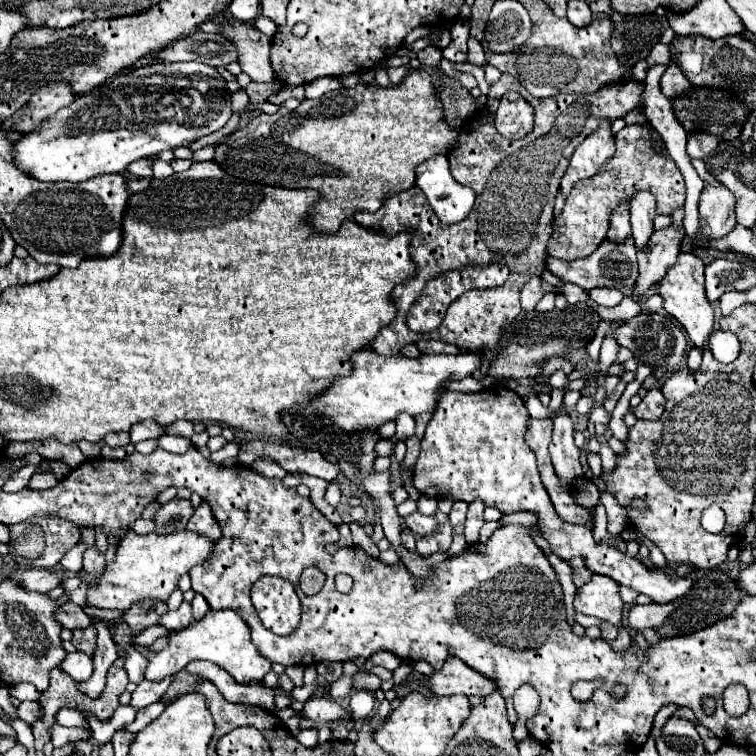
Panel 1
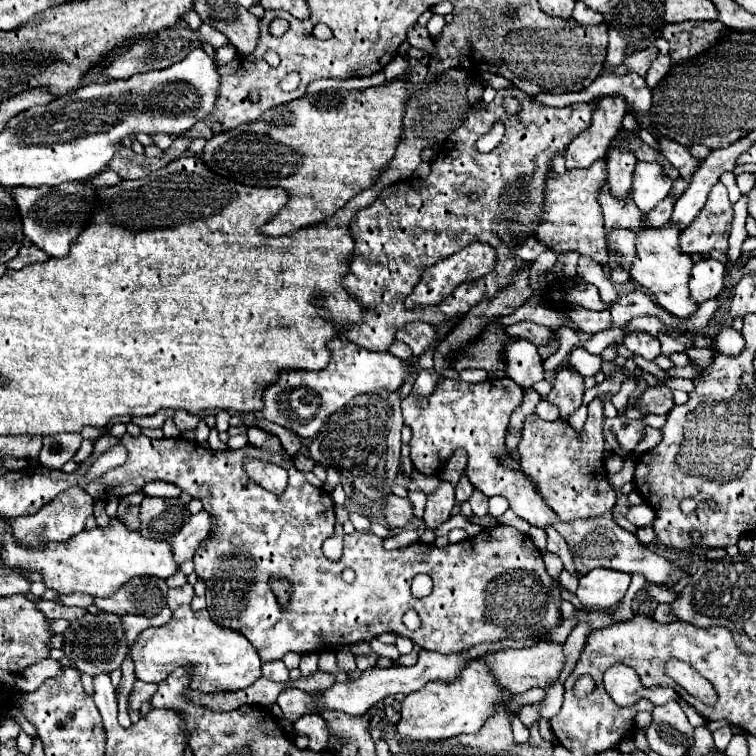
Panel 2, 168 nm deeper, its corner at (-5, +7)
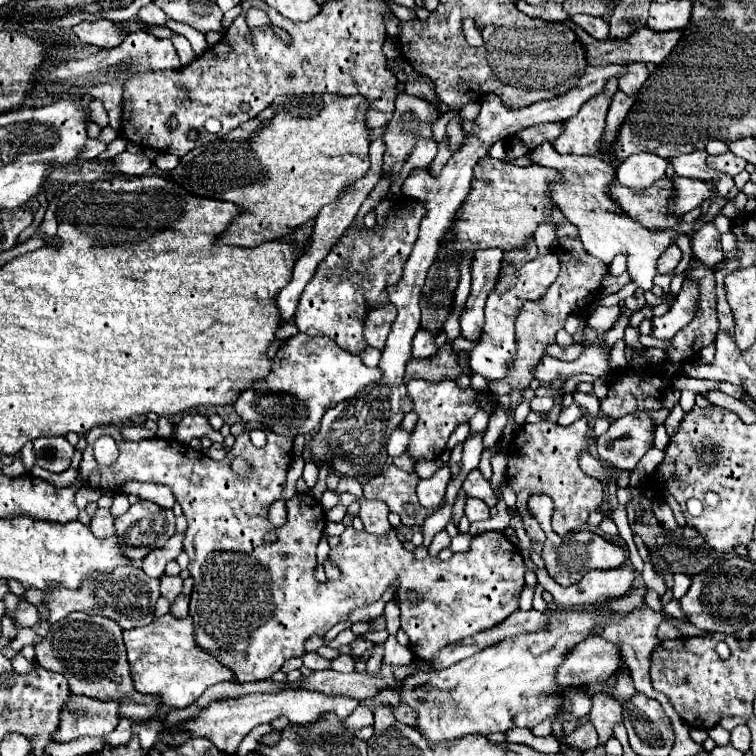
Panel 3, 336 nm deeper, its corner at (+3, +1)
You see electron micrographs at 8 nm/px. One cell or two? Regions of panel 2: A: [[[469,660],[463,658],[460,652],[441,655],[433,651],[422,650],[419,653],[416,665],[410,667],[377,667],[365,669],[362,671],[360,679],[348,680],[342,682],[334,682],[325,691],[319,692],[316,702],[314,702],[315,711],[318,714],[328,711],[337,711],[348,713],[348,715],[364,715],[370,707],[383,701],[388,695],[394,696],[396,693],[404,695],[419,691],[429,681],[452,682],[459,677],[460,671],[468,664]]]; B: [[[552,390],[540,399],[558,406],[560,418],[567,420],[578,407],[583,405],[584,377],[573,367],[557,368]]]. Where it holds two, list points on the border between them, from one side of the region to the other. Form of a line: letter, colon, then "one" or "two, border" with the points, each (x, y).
A: one
B: one

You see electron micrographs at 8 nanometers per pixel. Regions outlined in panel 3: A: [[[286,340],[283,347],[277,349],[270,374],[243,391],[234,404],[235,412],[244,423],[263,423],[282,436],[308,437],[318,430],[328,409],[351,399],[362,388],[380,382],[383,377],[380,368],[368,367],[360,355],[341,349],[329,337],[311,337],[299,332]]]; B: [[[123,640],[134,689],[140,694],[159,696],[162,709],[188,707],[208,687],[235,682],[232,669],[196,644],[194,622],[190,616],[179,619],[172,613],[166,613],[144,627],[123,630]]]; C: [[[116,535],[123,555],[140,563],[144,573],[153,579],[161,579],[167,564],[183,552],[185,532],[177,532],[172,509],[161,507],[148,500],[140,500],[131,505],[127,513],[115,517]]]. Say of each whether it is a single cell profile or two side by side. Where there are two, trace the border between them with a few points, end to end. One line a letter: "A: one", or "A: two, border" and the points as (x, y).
A: one
B: one
C: two, border (177, 532), (163, 545), (152, 550), (139, 562)

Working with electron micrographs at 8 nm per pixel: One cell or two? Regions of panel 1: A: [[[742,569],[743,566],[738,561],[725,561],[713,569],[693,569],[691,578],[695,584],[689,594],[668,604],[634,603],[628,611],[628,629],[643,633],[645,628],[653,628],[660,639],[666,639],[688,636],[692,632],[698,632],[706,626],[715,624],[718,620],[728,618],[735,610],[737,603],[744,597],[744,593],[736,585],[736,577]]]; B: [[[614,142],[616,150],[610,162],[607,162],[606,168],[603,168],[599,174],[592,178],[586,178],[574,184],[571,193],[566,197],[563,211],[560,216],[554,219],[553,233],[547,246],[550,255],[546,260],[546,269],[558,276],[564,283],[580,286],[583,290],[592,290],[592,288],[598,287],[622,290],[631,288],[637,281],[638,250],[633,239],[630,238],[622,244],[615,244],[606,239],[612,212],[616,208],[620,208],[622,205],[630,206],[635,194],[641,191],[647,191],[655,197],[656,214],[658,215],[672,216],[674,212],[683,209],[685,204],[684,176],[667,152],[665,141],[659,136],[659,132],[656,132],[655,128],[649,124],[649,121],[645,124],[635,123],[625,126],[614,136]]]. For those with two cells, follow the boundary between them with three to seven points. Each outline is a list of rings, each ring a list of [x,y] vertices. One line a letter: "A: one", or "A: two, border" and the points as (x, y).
A: one
B: two, border (606, 239), (594, 252), (571, 261), (555, 258), (550, 254)

